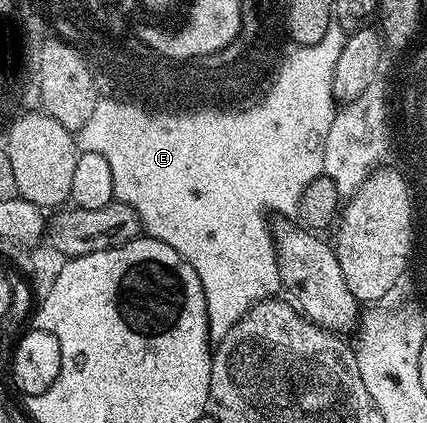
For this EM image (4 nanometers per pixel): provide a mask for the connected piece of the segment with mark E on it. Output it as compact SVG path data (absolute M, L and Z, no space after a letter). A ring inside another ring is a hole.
M333 23L325 31L325 39L312 45L292 48L292 53L287 58L282 58L275 73L279 85L275 85L275 93L271 93L271 101L267 101L263 109L255 109L255 113L243 113L243 117L219 117L219 113L199 113L199 117L143 117L139 109L127 109L127 105L101 105L98 102L93 115L89 115L89 119L77 130L77 145L80 150L105 155L109 163L109 171L113 171L115 200L124 201L139 214L142 232L173 247L173 251L177 251L177 255L181 255L181 259L185 259L185 263L189 263L189 267L197 271L197 279L201 279L201 287L205 291L207 322L211 328L212 338L218 339L225 336L257 302L266 301L268 297L276 296L280 292L275 239L272 226L267 226L267 212L294 214L298 210L299 201L306 188L312 181L323 176L325 135L329 135L329 123L333 123L337 112L337 102L333 95L333 67L337 63L337 58L341 56L341 47L345 47L346 38L347 33L344 29L338 23Z

